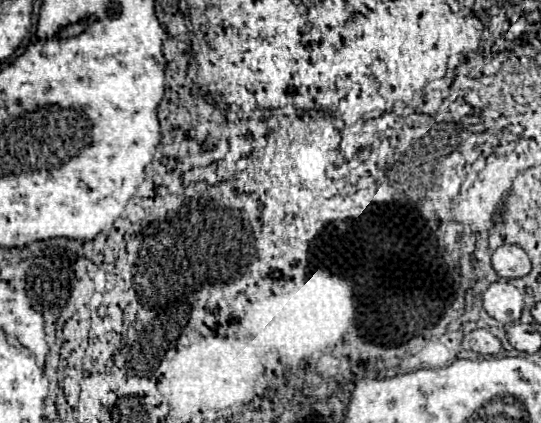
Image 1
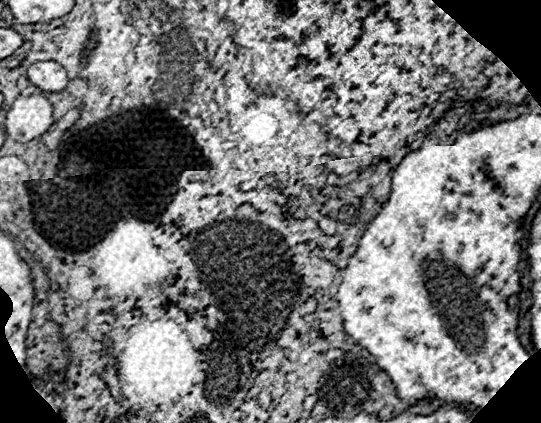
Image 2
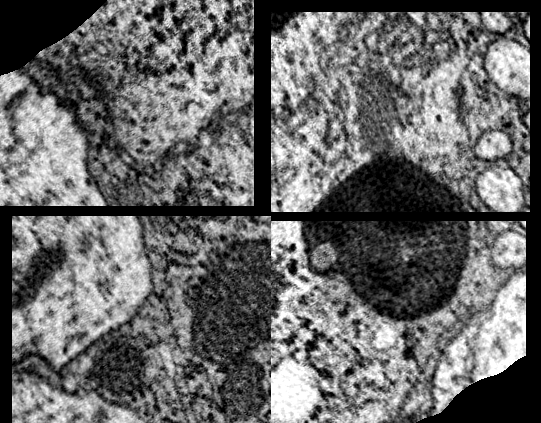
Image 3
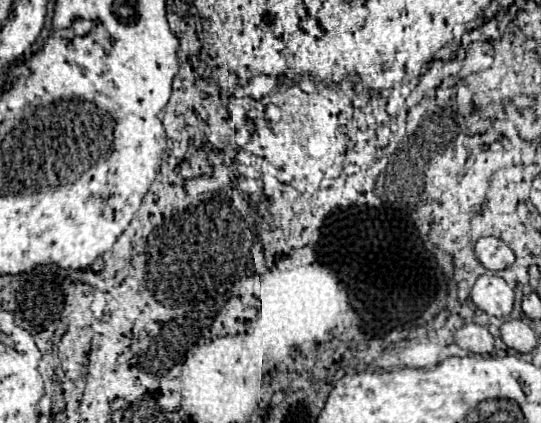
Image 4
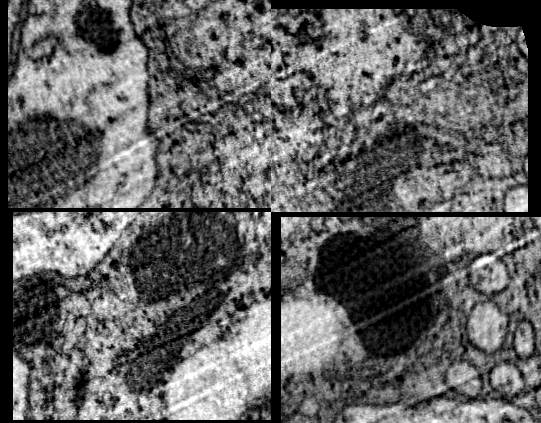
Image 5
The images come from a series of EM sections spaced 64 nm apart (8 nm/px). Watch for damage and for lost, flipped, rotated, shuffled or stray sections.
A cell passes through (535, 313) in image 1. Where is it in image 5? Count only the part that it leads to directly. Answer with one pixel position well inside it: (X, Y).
(524, 341)

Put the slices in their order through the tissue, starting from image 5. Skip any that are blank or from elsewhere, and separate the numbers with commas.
5, 4, 1, 2, 3

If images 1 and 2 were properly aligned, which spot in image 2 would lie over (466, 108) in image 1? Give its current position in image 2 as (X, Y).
(184, 0)

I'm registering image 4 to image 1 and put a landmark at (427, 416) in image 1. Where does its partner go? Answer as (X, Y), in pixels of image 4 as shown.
(412, 419)

